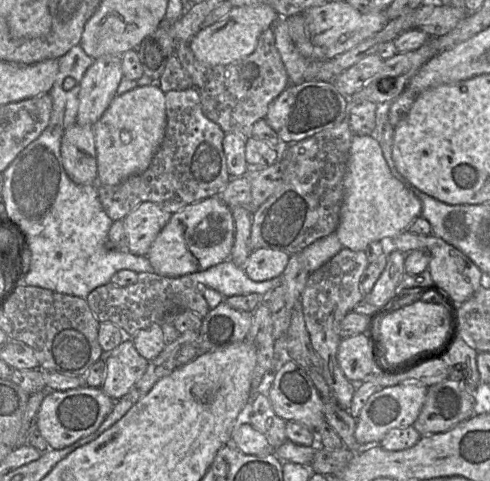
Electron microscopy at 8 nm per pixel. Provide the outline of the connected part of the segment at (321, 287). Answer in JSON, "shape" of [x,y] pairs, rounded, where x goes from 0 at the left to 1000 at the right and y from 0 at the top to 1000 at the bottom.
{"shape":[[[698,516],[680,536],[635,565],[614,613],[616,649],[624,684],[641,728],[659,748],[659,782],[690,842],[710,852],[727,800],[706,786],[688,748],[698,701],[694,672],[708,651],[739,626],[735,582],[753,545],[743,522]]]}

